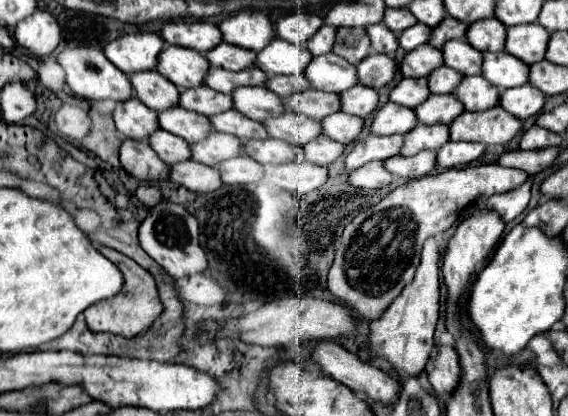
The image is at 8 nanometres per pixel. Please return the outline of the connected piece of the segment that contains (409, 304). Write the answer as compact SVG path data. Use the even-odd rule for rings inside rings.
M428 238L424 242L420 264L414 280L404 286L398 298L386 308L386 312L370 324L370 350L372 356L386 358L392 362L400 376L416 376L424 370L430 350L434 348L432 336L438 322L438 300L440 300L440 240Z

